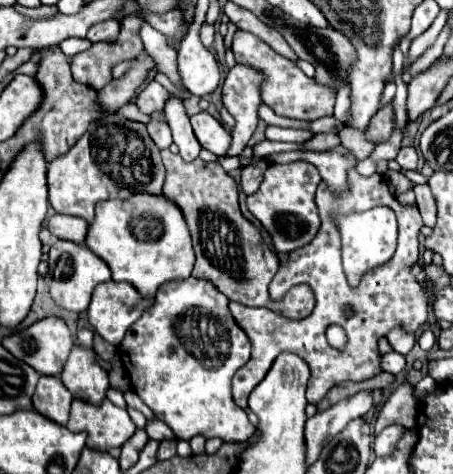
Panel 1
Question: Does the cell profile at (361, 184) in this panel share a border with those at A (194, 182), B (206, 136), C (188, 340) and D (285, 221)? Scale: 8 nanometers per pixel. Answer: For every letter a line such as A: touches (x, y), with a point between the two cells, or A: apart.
A: touches (280, 298)
B: apart
C: touches (244, 363)
D: touches (319, 221)

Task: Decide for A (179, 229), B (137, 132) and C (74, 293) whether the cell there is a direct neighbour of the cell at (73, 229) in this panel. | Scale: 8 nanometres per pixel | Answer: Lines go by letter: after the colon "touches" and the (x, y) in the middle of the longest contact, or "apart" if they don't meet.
A: touches (86, 233)
B: touches (74, 216)
C: touches (69, 240)

